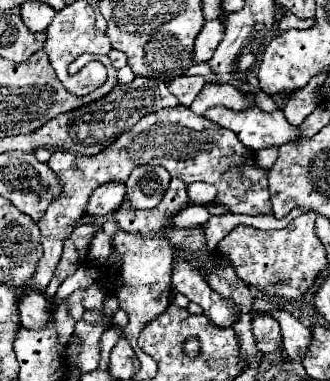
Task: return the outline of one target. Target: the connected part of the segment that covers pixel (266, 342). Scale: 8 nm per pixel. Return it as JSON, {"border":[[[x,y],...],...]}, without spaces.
{"border":[[[259,313],[253,317],[253,335],[261,353],[273,353],[281,345],[279,321],[269,313]]]}

